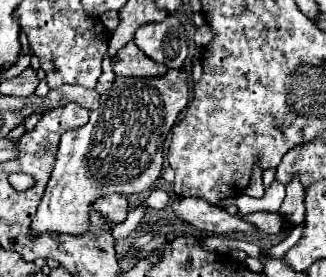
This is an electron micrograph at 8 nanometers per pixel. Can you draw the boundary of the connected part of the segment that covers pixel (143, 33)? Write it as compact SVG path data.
M176 16L164 18L158 24L146 24L136 30L134 44L154 62L180 70L188 56L186 32Z

